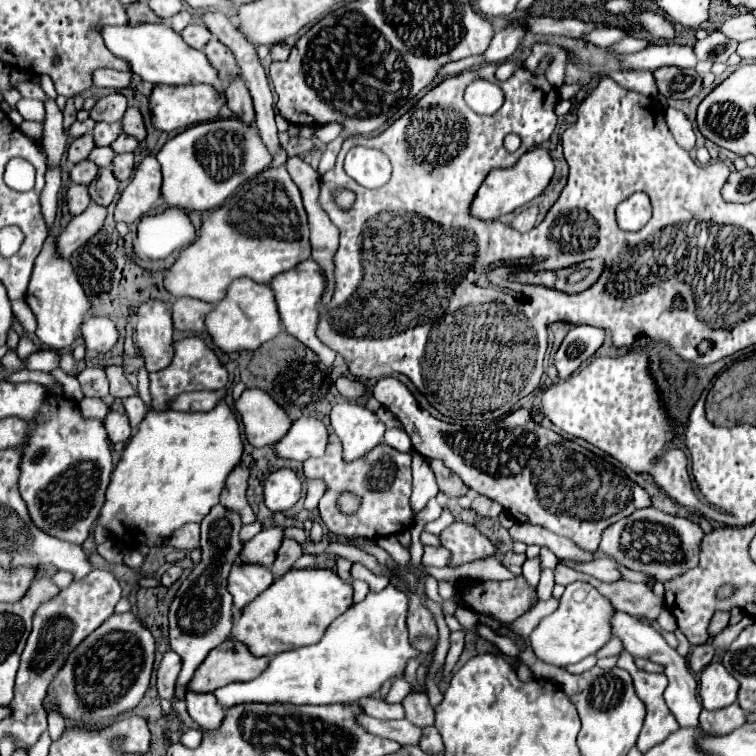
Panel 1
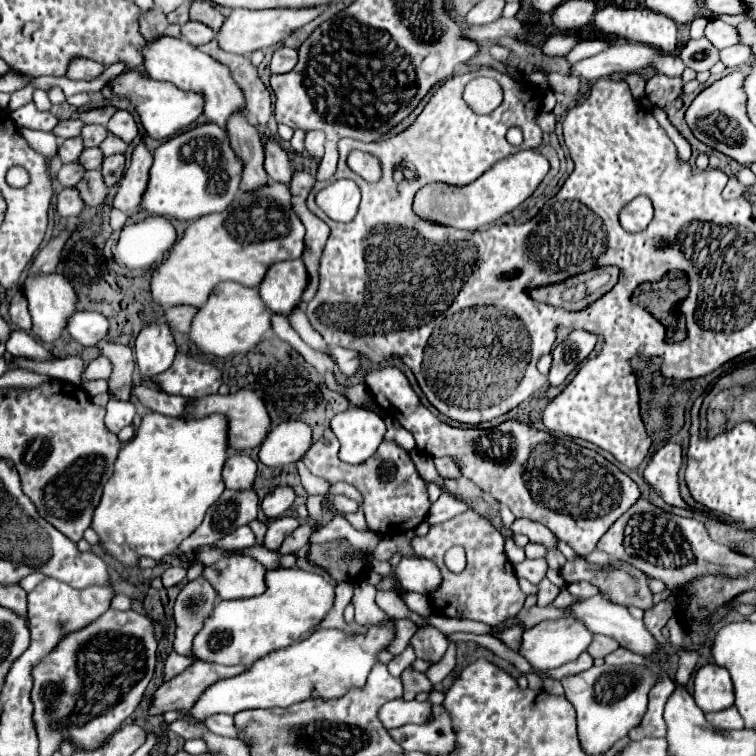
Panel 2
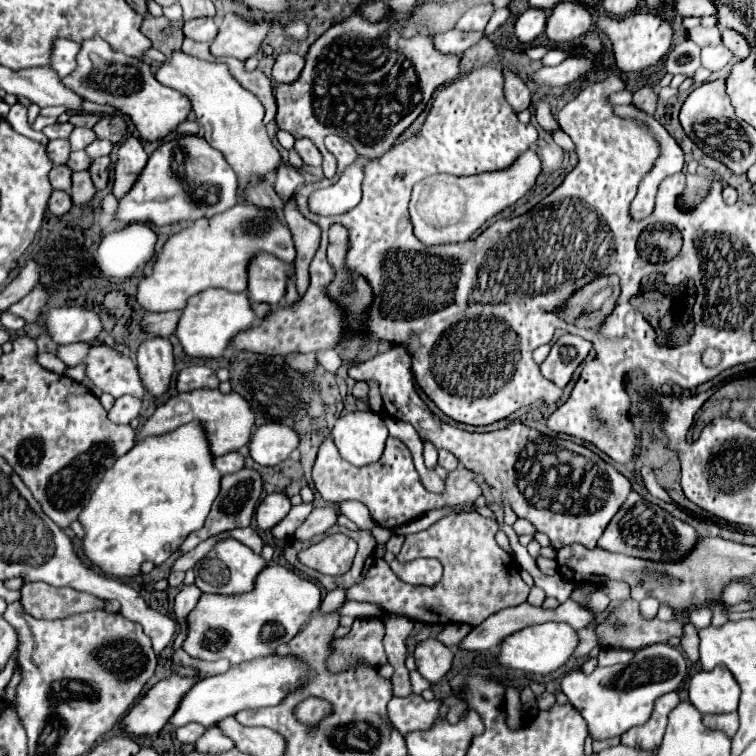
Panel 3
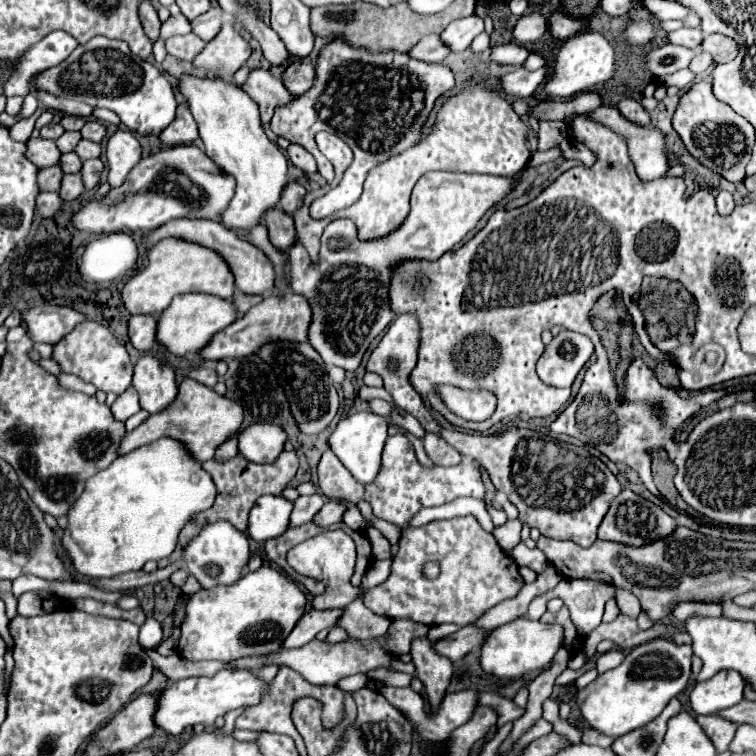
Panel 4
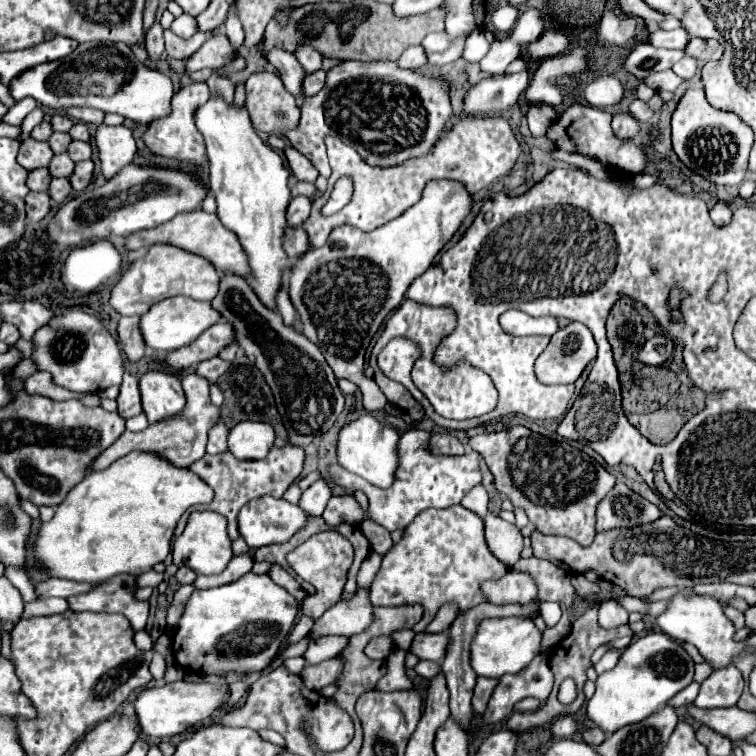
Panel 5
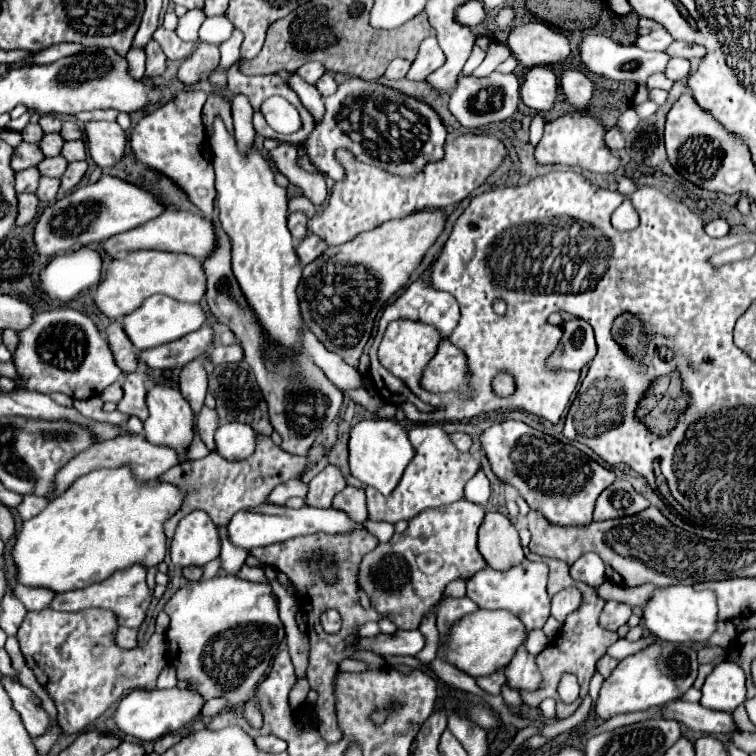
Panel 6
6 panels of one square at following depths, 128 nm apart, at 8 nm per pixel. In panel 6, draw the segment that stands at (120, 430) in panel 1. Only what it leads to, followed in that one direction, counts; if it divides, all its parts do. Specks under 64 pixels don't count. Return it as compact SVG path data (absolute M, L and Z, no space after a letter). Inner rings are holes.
M132 372L124 380L124 398L118 402L118 410L126 412L130 416L138 416L140 420L148 418L148 408L146 408L146 374Z

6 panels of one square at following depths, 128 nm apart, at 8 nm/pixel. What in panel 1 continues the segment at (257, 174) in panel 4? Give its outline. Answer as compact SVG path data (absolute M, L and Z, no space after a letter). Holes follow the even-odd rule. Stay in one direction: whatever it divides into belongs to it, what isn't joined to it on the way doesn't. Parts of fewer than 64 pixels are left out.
M138 24L138 26L108 26L102 32L104 42L112 52L130 62L132 70L146 82L152 84L192 84L204 82L210 84L216 92L224 94L226 86L218 78L218 70L208 62L206 54L190 48L178 32L174 32L168 24Z

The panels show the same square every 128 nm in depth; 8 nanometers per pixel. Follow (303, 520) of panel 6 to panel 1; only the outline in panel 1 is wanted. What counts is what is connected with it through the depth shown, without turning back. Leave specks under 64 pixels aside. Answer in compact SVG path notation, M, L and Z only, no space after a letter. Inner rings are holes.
M290 468L272 472L264 488L264 504L272 512L284 512L292 508L302 496L302 480Z

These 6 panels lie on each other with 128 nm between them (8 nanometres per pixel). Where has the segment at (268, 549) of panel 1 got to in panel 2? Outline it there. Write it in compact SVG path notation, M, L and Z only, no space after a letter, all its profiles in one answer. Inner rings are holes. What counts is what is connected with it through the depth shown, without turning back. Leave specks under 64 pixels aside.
M286 514L286 516L280 516L280 518L272 520L272 522L268 524L266 538L264 538L266 548L278 550L280 544L284 542L284 538L286 538L288 534L292 534L294 528L298 528L298 524L300 524L300 520L298 520L294 514Z

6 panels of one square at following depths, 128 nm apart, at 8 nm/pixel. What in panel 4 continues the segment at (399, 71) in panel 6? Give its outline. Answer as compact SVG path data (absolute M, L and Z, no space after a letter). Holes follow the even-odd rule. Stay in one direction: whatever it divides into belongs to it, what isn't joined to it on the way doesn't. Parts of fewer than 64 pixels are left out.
M428 34L408 52L408 56L432 64L432 62L442 62L448 56L448 50L444 50L444 44L440 44L438 34Z

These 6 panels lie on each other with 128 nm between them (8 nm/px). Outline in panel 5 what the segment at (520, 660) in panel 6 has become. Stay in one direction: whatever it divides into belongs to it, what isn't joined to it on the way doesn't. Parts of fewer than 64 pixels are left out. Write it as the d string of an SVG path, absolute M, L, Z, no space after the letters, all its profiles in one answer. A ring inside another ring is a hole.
M536 656L532 664L528 664L518 674L506 674L500 678L500 684L496 686L496 692L492 694L492 700L488 702L488 708L484 712L484 720L490 724L500 722L502 718L512 714L512 708L518 700L528 696L546 702L552 684L554 680L546 658Z

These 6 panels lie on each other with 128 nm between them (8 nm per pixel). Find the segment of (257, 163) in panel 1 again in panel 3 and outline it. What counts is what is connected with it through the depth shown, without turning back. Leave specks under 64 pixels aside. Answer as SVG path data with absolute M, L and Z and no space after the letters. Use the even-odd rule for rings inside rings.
M180 136L162 144L148 158L148 164L140 172L132 190L118 200L116 220L124 224L152 224L166 226L176 222L194 222L198 218L212 218L238 204L236 174L224 156L210 148L200 136ZM184 166L184 176L182 176Z

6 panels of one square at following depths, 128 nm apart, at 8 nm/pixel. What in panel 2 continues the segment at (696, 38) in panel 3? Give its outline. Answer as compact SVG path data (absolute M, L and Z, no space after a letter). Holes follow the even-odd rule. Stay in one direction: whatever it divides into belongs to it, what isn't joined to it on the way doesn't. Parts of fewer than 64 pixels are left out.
M710 18L706 30L704 30L704 36L716 46L716 48L726 48L726 46L734 46L738 42L738 32L734 26L722 22L722 20L716 20L716 18Z

